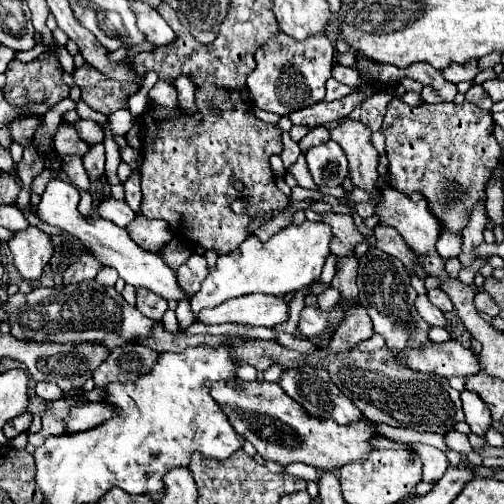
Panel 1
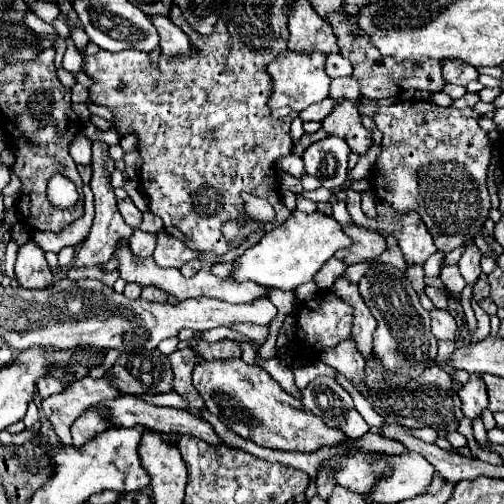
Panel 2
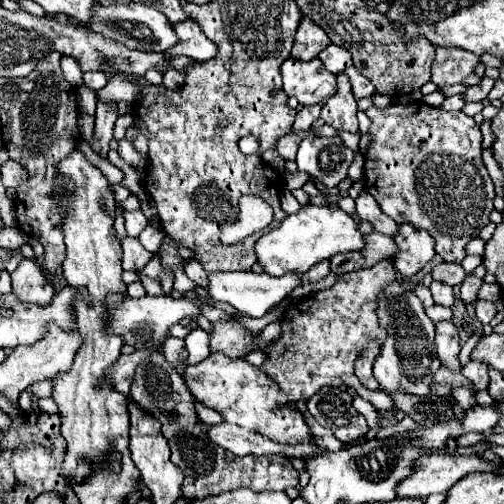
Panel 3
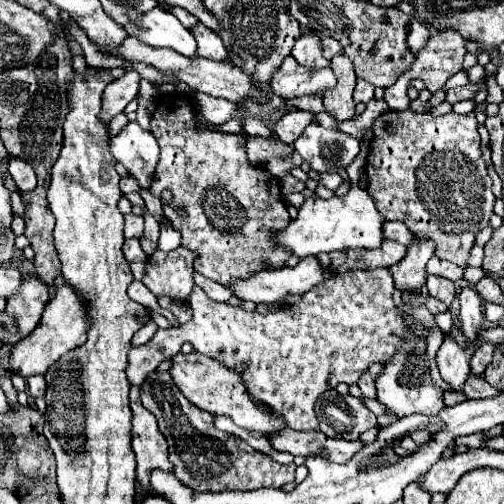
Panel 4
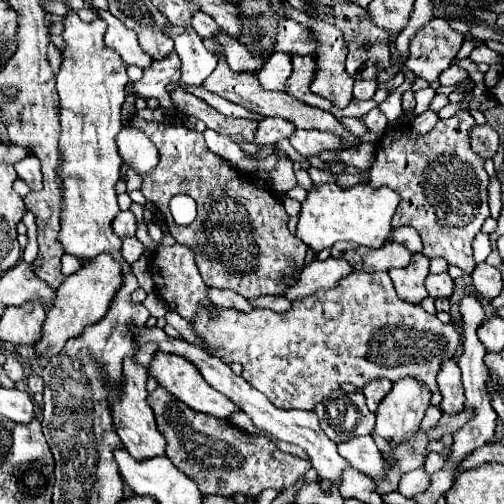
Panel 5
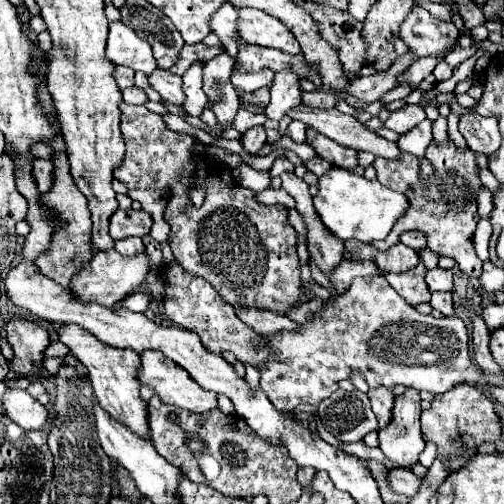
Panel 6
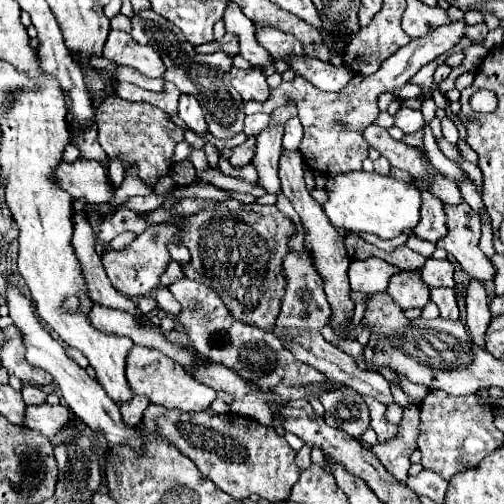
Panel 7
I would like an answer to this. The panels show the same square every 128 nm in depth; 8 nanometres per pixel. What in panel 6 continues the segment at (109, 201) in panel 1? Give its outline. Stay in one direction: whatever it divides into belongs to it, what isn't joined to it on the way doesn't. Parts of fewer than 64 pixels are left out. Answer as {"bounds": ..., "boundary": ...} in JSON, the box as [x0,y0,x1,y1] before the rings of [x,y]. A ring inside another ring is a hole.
{"bounds":[110,210,152,240],"boundary":[[[116,210],[110,218],[110,236],[112,240],[128,236],[144,236],[150,232],[152,216],[144,210]]]}

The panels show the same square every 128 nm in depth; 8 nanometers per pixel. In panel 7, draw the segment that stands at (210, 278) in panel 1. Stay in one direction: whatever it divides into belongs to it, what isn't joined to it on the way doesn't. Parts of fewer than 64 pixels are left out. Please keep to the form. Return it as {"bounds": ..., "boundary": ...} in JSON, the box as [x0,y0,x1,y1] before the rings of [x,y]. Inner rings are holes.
{"bounds":[322,172,420,238],"boundary":[[[348,172],[340,176],[328,176],[326,180],[328,200],[322,204],[328,220],[334,228],[342,228],[354,234],[370,232],[380,238],[394,238],[404,230],[412,230],[420,220],[420,192],[414,184],[392,180],[376,172]]]}

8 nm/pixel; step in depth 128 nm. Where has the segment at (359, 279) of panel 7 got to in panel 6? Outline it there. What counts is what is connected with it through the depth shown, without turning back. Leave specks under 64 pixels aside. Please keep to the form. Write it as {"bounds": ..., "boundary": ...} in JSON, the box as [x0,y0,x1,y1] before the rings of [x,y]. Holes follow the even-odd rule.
{"bounds":[328,260,380,294],"boundary":[[[342,260],[330,274],[328,274],[328,280],[330,284],[334,286],[334,290],[338,294],[342,294],[348,284],[358,278],[358,276],[376,276],[380,274],[378,268],[372,264],[372,262],[352,262],[352,260]]]}

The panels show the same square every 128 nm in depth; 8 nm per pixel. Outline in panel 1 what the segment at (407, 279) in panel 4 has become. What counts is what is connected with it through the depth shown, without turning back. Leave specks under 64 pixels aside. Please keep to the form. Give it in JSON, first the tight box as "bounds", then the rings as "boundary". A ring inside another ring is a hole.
{"bounds":[376,188,440,254],"boundary":[[[384,188],[382,194],[384,194],[382,204],[376,208],[380,222],[396,228],[400,232],[400,236],[404,238],[404,242],[414,252],[428,254],[430,250],[434,250],[434,244],[436,244],[438,234],[440,234],[440,224],[436,224],[436,216],[432,216],[432,212],[428,212],[428,202],[424,200],[424,196],[420,196],[420,194],[404,196],[402,192],[396,192],[394,188]]]}

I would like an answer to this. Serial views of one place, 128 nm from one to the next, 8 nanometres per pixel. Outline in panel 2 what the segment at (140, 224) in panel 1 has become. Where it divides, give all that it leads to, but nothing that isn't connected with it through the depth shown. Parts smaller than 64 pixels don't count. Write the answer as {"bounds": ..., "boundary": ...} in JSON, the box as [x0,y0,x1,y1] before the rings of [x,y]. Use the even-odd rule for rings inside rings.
{"bounds":[128,230,156,258],"boundary":[[[136,230],[132,234],[132,238],[128,240],[134,256],[138,258],[146,258],[146,256],[152,256],[154,252],[154,246],[156,246],[156,234],[150,234],[150,232],[142,232],[142,230]]]}

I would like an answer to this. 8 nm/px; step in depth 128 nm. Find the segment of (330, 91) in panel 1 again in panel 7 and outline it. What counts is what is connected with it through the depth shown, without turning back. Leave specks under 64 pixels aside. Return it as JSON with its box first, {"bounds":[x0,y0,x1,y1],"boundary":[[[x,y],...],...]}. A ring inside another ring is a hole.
{"bounds":[244,22,466,174],"boundary":[[[452,22],[446,26],[440,26],[432,30],[426,38],[414,38],[410,40],[404,48],[400,48],[394,56],[390,56],[378,72],[370,76],[354,76],[352,84],[348,88],[342,88],[340,92],[322,92],[314,88],[308,80],[296,76],[292,82],[282,82],[278,88],[270,90],[268,100],[264,102],[254,102],[248,100],[244,102],[244,112],[246,114],[256,114],[256,112],[272,112],[274,108],[286,104],[288,100],[294,100],[298,106],[298,118],[304,126],[304,138],[300,144],[300,152],[306,160],[306,164],[312,170],[318,170],[322,174],[342,174],[342,172],[352,172],[352,170],[362,170],[362,160],[368,156],[368,144],[362,138],[362,130],[370,126],[380,110],[378,110],[378,96],[386,90],[396,90],[402,88],[424,64],[432,62],[440,54],[448,52],[456,42],[464,36],[466,22]],[[336,122],[346,122],[346,126],[340,126]]]}

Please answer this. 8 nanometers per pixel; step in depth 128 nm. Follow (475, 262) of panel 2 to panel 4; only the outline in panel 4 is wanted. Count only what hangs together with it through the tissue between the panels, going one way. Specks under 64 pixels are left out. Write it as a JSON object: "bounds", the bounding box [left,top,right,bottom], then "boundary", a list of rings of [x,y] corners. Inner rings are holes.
{"bounds":[458,288,484,344],"boundary":[[[462,288],[462,292],[458,294],[460,298],[460,320],[462,320],[462,332],[466,336],[466,342],[470,344],[478,330],[480,324],[484,322],[484,310],[482,310],[482,300],[480,296],[474,292],[474,288]]]}

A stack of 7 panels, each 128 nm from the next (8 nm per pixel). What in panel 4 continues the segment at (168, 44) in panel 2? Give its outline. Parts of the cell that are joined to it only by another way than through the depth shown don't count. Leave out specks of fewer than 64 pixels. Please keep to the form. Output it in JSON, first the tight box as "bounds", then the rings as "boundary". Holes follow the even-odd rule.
{"bounds":[192,24,228,60],"boundary":[[[196,24],[196,28],[192,28],[192,32],[198,42],[198,56],[212,58],[212,60],[226,60],[228,58],[226,46],[218,38],[218,34],[204,28],[204,24]]]}

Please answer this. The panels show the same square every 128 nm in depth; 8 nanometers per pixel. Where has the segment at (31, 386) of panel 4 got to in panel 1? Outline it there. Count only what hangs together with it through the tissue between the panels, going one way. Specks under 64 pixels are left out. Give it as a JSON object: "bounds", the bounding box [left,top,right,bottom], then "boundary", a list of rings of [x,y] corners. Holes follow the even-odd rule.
{"bounds":[36,382,64,402],"boundary":[[[36,382],[36,394],[40,398],[44,398],[46,402],[52,402],[52,400],[60,400],[60,396],[64,394],[56,384],[46,384],[46,382]]]}

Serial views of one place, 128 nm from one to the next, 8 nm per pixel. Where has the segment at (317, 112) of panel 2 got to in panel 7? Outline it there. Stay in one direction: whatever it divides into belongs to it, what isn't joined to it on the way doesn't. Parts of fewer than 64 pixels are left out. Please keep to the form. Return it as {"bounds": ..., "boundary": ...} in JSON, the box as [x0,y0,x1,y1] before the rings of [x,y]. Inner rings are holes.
{"bounds":[230,136,256,166],"boundary":[[[250,136],[244,144],[240,144],[240,146],[236,146],[236,148],[232,150],[230,162],[232,162],[234,166],[244,166],[244,164],[248,164],[248,162],[252,160],[254,152],[256,152],[256,136]]]}

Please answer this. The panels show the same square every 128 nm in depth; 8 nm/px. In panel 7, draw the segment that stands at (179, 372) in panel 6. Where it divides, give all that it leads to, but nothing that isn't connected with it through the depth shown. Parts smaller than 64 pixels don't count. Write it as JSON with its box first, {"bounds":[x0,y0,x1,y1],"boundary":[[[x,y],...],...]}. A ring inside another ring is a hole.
{"bounds":[126,346,216,412],"boundary":[[[134,346],[130,350],[126,360],[126,378],[134,394],[146,394],[152,404],[160,404],[164,408],[178,408],[186,412],[208,410],[216,398],[216,390],[194,380],[180,364],[176,364],[162,352],[156,352],[144,346]]]}

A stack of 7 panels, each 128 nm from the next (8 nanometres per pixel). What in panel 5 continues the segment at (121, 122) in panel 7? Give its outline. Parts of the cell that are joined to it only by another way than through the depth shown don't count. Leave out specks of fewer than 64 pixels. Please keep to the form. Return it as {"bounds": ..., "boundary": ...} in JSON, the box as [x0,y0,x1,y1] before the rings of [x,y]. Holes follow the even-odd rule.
{"bounds":[134,120,306,298],"boundary":[[[134,120],[134,126],[144,130],[160,152],[156,170],[144,176],[142,194],[162,214],[176,242],[188,246],[196,254],[196,264],[202,280],[208,286],[228,288],[244,298],[264,294],[282,296],[282,278],[296,274],[306,258],[306,246],[288,230],[288,214],[280,198],[270,188],[260,188],[256,182],[246,182],[228,160],[206,148],[204,136],[186,128],[182,122],[146,122]],[[174,194],[188,194],[198,204],[198,218],[190,226],[178,226],[168,210]]]}

